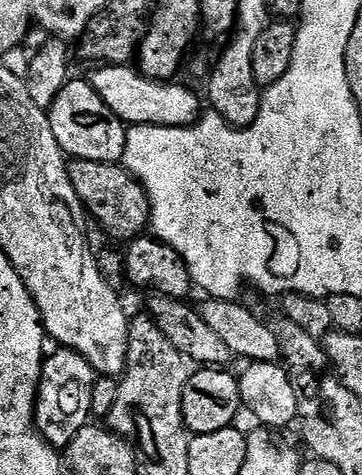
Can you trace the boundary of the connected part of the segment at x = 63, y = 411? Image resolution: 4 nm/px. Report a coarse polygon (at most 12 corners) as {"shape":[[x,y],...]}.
{"shape":[[62,346],[46,357],[35,427],[65,450],[92,419],[93,366]]}

